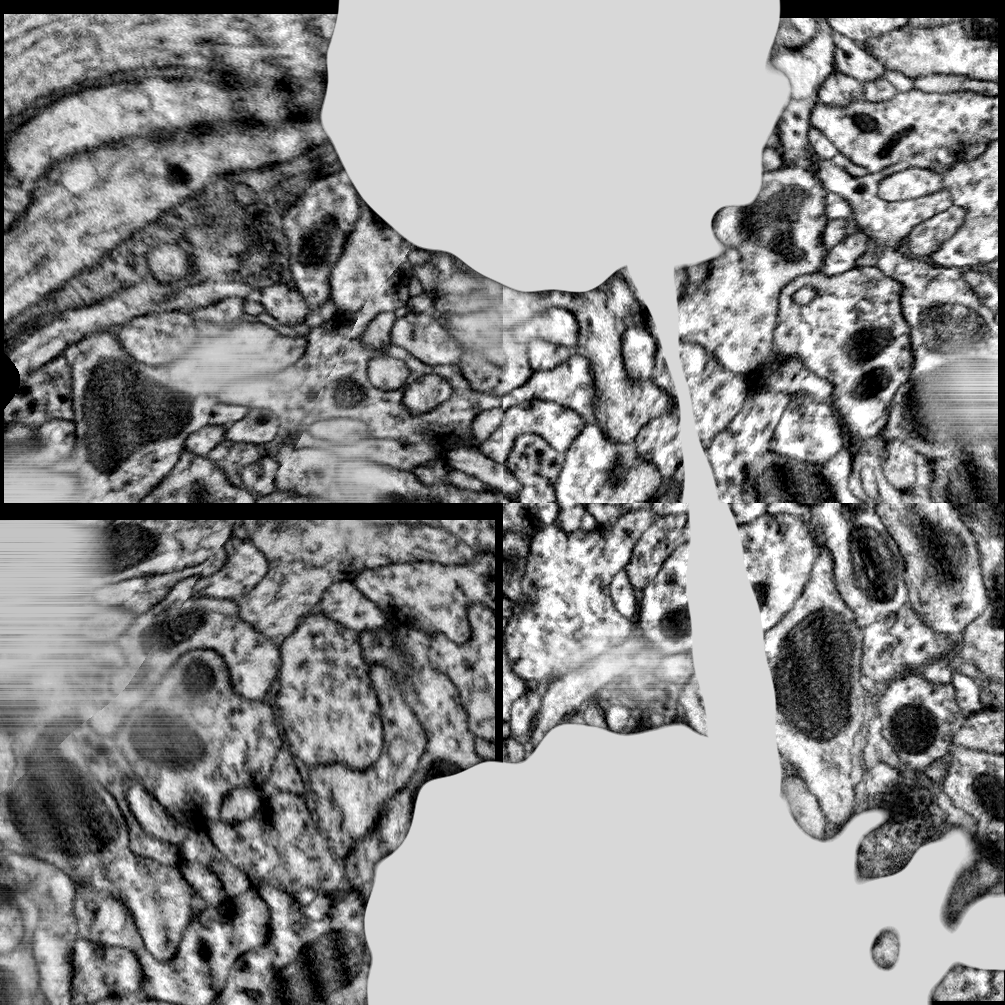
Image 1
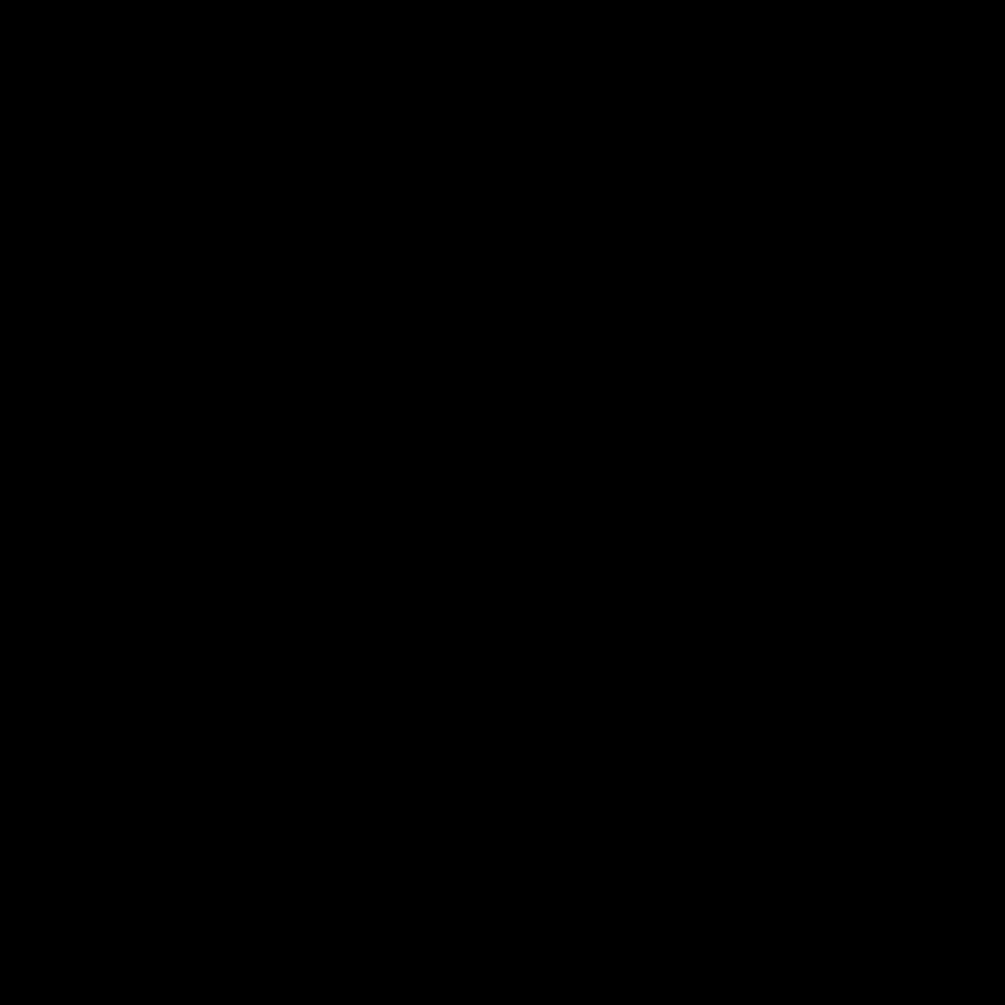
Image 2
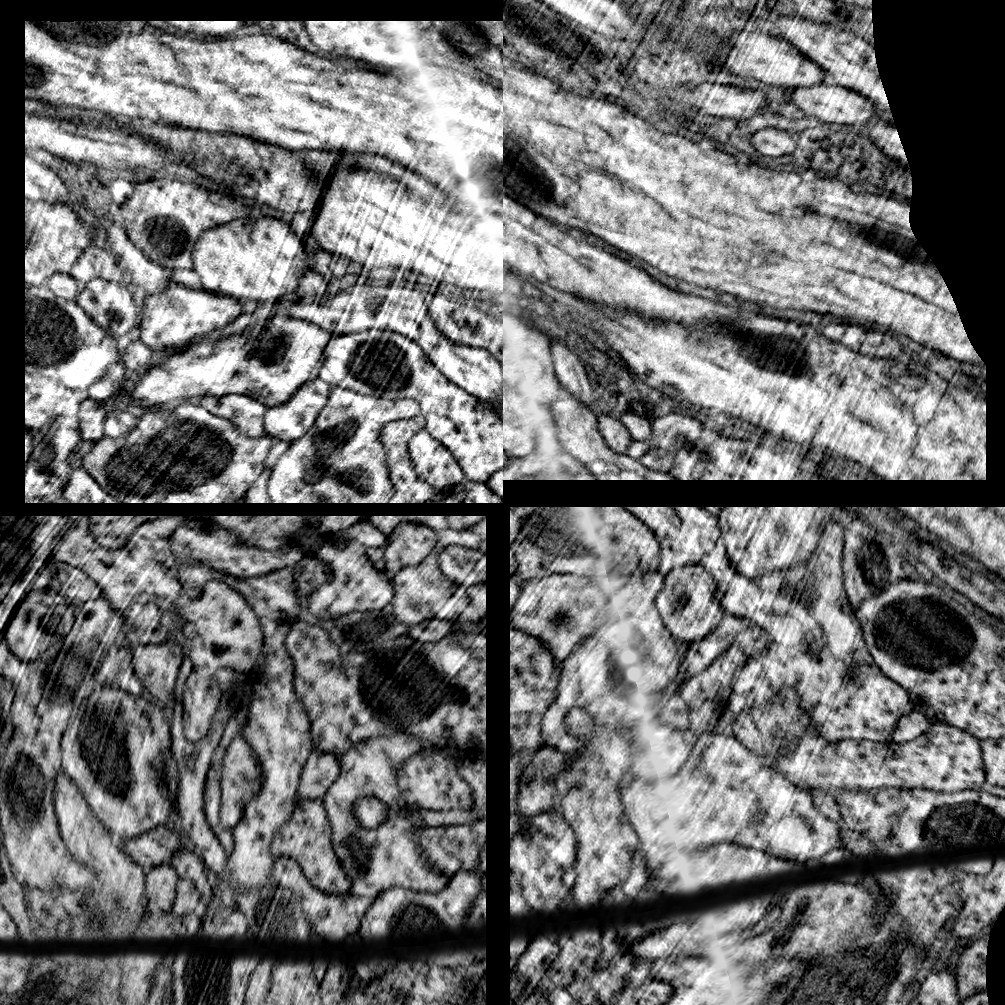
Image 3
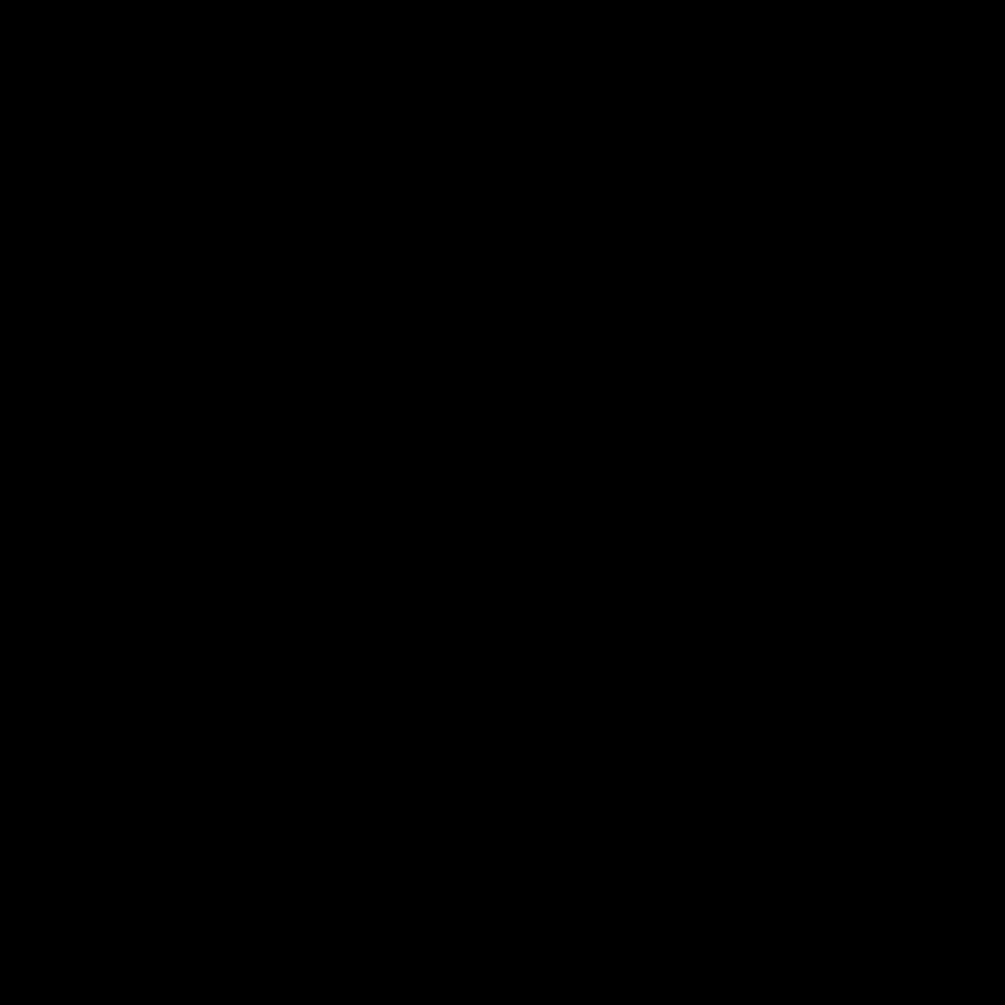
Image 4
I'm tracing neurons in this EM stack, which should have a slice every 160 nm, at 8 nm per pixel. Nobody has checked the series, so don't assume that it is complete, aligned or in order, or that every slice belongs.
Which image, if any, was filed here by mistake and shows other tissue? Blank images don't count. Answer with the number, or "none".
none

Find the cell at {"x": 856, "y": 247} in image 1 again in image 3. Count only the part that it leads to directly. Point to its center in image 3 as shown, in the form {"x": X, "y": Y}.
{"x": 139, "y": 579}

